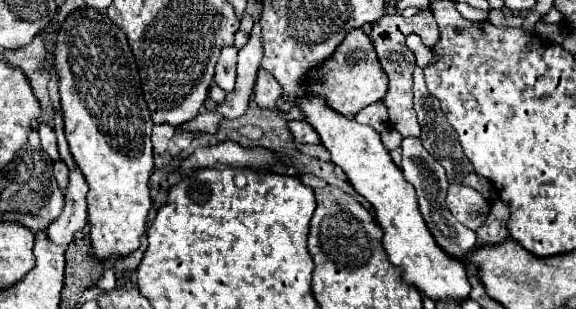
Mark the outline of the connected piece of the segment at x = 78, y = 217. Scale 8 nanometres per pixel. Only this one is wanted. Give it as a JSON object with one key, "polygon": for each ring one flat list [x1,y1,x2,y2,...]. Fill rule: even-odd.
{"polygon":[[78,168,70,170,68,188,64,192,64,210,48,226,48,238,54,244,68,246,74,238,74,232,86,226,86,192,88,184]]}

